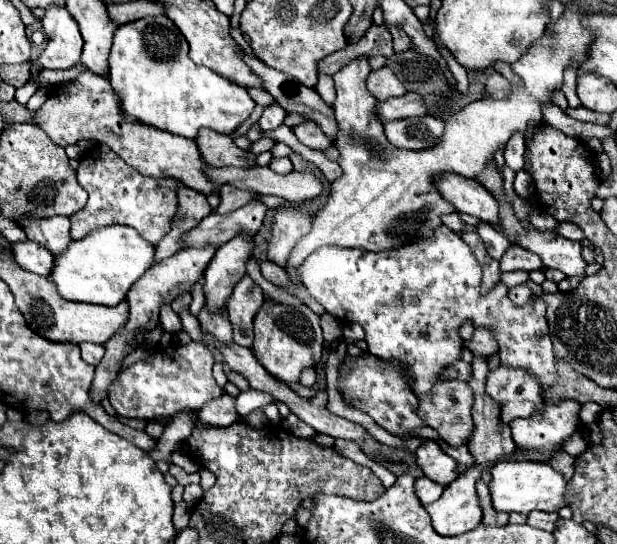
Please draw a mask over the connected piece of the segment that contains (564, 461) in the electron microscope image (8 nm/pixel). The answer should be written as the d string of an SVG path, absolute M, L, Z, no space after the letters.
M561 452L553 462L551 466L557 470L557 472L563 472L563 476L567 476L567 480L573 476L573 470L575 470L575 460L567 454L567 452Z

